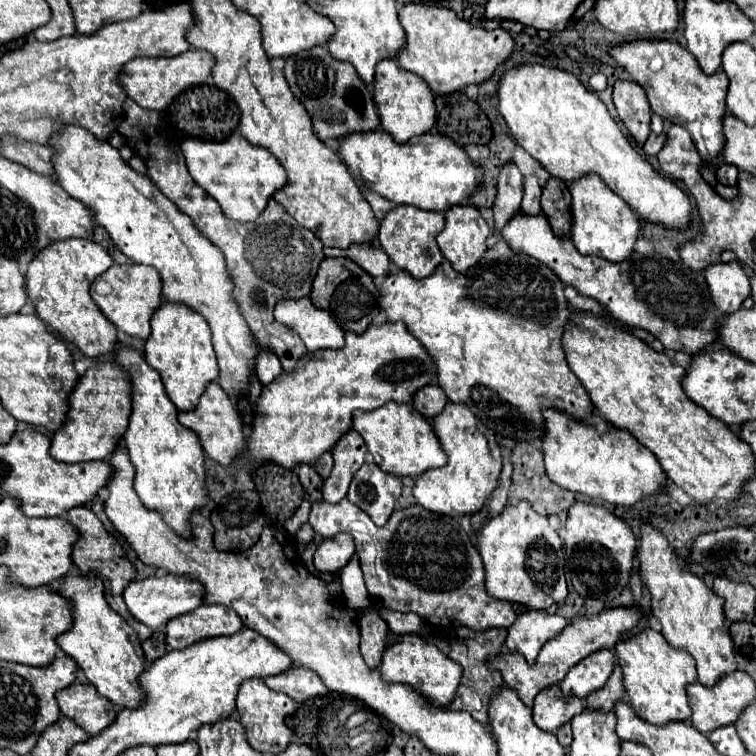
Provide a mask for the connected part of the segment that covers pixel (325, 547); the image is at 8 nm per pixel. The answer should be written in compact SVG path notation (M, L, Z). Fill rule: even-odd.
M338 534L334 538L326 538L318 544L314 552L314 566L320 572L338 574L348 560L354 556L354 542L348 534Z

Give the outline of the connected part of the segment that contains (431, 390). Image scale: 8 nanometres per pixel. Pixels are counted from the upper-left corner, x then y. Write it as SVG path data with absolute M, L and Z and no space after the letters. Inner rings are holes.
M428 384L412 396L412 406L426 418L436 416L444 408L446 402L448 402L448 398L438 384Z

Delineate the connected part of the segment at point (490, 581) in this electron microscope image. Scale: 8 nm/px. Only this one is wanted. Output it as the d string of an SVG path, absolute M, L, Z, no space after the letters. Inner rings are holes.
M520 500L516 506L508 504L502 514L490 518L476 532L476 542L484 562L486 590L494 598L534 610L546 610L566 600L568 588L564 578L562 540L548 524L548 518L538 514L530 502Z

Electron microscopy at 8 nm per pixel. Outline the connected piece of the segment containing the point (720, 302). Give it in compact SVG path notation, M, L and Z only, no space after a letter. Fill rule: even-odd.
M716 262L704 272L714 306L724 312L736 312L750 294L750 282L740 262Z

